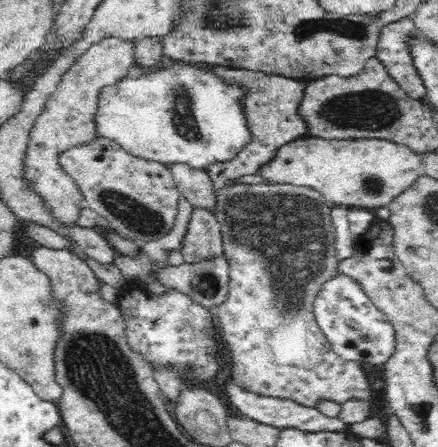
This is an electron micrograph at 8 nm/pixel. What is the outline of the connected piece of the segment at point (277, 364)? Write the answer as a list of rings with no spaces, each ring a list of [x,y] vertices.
[[[267,184],[226,186],[219,193],[217,201],[219,201],[219,206],[217,206],[217,214],[215,217],[222,224],[223,246],[224,252],[229,255],[231,280],[229,282],[227,302],[223,302],[221,306],[215,309],[214,321],[218,327],[221,339],[227,344],[229,351],[233,353],[235,375],[237,375],[235,379],[241,379],[240,386],[245,387],[245,389],[251,389],[251,391],[255,391],[255,393],[291,398],[291,400],[310,407],[314,407],[316,403],[314,400],[317,397],[325,397],[339,403],[344,403],[351,397],[359,397],[369,401],[369,404],[371,404],[373,391],[359,363],[345,360],[331,350],[326,338],[320,333],[319,327],[316,326],[312,310],[315,293],[319,290],[321,284],[327,279],[333,278],[335,273],[339,271],[339,261],[337,260],[335,250],[335,227],[330,218],[331,204],[325,201],[325,198],[319,192],[306,187]]]

